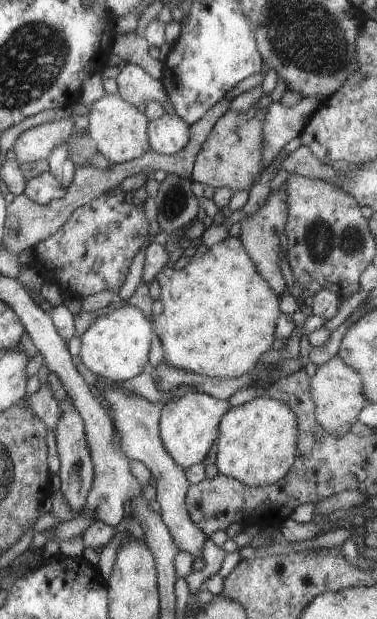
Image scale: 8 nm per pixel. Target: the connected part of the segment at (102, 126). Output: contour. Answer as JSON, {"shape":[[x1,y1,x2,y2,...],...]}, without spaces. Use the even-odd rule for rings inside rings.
{"shape":[[117,93,102,95,100,99,92,101,87,106,89,110,88,127,85,132,97,146,97,152,102,154,111,164,120,164,140,158,140,155,148,153,147,127,150,121,147,115,140,113,134,104,128,104]]}

